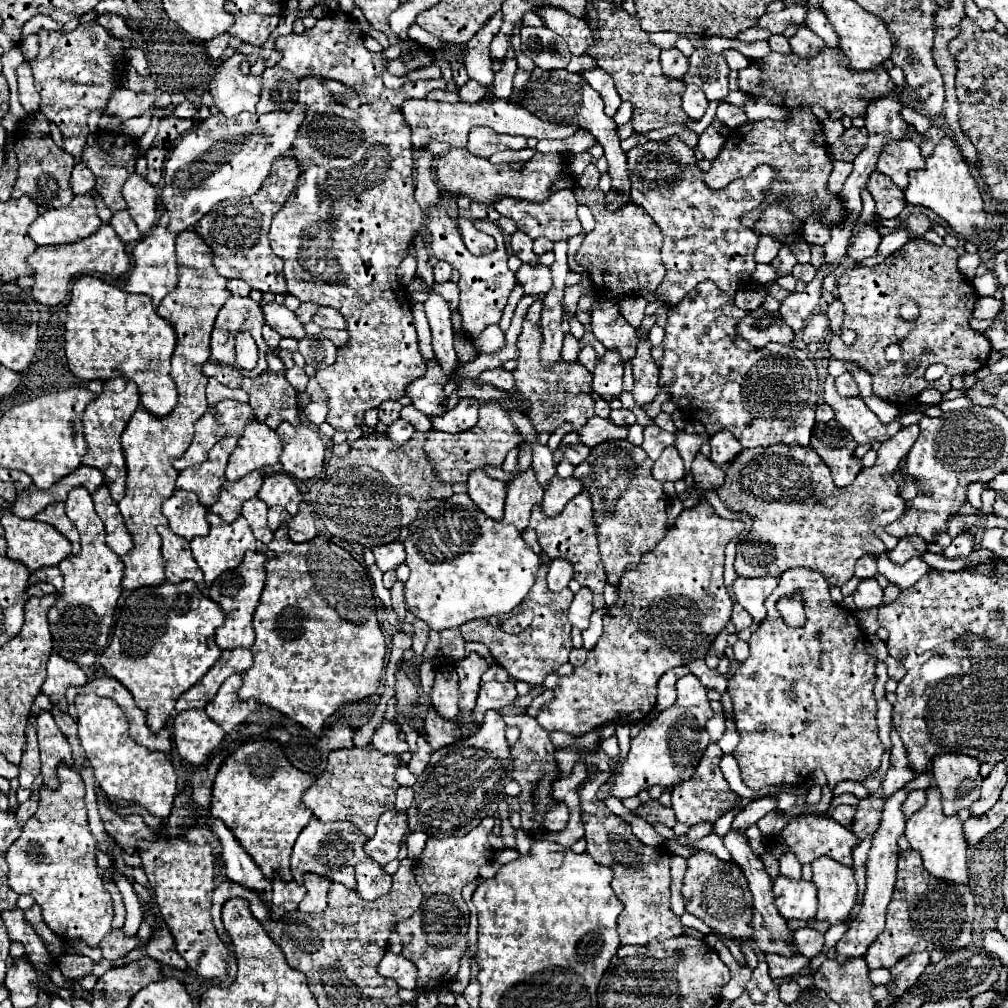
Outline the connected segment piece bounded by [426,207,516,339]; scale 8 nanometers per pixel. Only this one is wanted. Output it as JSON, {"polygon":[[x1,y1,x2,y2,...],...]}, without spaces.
{"polygon":[[436,207,426,211,426,227,428,227,428,235,430,235,432,255,438,257,440,261,448,261,454,269,460,271,460,281,458,281,460,307,458,307,458,311,462,315,462,329,472,339,476,339,488,325,494,325,494,323,500,321,502,311,504,311,506,301,508,301,508,295,516,285,514,273,508,269,508,253,506,253,506,247,504,247,502,231,492,221,486,221,486,219,484,221,474,221,474,227,478,231,484,231,484,233,488,233,496,239,496,251,494,253,490,253,488,257,476,257,464,247,462,237,460,237,460,229,446,211,436,209]]}

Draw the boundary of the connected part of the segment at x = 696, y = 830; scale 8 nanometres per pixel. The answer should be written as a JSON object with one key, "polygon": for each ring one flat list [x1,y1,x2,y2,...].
{"polygon":[[701,822,699,824,694,825,690,828,689,832,687,833,687,837,691,840,701,839,706,835,710,834,712,831,712,824,708,822]]}

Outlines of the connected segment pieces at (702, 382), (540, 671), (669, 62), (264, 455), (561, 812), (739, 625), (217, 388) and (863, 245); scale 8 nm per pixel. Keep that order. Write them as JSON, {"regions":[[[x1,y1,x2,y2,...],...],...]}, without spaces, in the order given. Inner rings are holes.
{"regions":[[[702,281,700,285,696,285,696,289,692,289,692,293,688,293,688,297,684,297,684,301,680,301,680,305,676,305,676,309,668,311,668,321,666,321,666,335,664,335,664,357,662,357,662,365,660,365,660,387,666,389,670,393,670,401,676,403,676,407,686,415,686,419,694,419,700,421,706,427,708,435,714,435,718,431,728,429,730,433,734,433,742,447,752,449,752,447,772,447,776,443,784,443,784,445,802,445,808,447,810,445,810,435,812,435,812,427,814,427,814,411,818,405,818,375,816,375,816,367,814,363,808,359,808,355,802,349,794,349,790,345,780,345,780,343,768,343,764,347,752,347,748,341,744,341,738,333,736,333,736,325,746,317,748,313,738,309,734,305,734,299,720,293,720,289,716,289,716,285,712,281]],[[542,563,540,569,536,571,536,583,522,603,522,607,532,607,532,611,534,611,532,625,528,629,524,629,522,633,518,633,518,635,504,633,500,629,498,617,472,621,472,623,466,623,460,627,464,639,488,645,488,649,498,665,502,665,514,679,530,681,532,687,536,687,540,681,544,681,544,677,548,673,552,673,560,665,568,663,568,653,572,649,572,641,570,641,572,625,568,621,568,607,572,603,574,593,570,589,562,589,560,593,550,591,546,587,546,573,548,573,548,565]],[[662,49,660,63,664,73,672,79,682,79,688,71,688,59,678,49]],[[250,421,244,435,238,439,234,453,230,455,226,479,238,481,264,465,276,465,280,451,282,443,276,437,276,431,260,421]],[[556,803,554,809,548,809,548,813,544,815,544,829,546,831,562,831,568,823,568,807,566,803]],[[734,605,734,613,732,613,732,623,736,625,736,631,742,631,742,629,746,629,746,627,750,627,754,621,752,621,752,617,750,617,750,613,742,607,742,605]],[[208,379,206,399,208,399,208,405,216,405,216,403,226,401,226,399,234,399,234,401,246,403,246,401,248,401,248,395,246,395,246,391,242,391,242,389,228,389,228,387,224,387,222,383,218,383,216,379]],[[858,225,858,237,852,241,852,245,848,247,848,257,856,263,860,263,866,257,874,257,876,249,882,241,882,235,876,227,872,225]]]}

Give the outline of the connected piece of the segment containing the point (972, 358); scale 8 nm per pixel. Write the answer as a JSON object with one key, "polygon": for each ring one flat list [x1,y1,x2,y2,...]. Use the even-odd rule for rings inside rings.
{"polygon":[[914,239,908,241,902,249,894,251,890,257,886,257,882,261,882,265,874,265,874,267,854,267,848,269,846,273,842,273,838,277,838,297,846,307,846,315,844,315,844,329,852,329,856,333,856,341,852,343,852,347,846,347,842,343,842,339,838,335,832,337,830,341,830,353,836,355,838,359,846,359,846,361,854,361,860,367,864,367,872,377,874,377,874,393,890,403,896,405,904,405,904,403,914,403,916,395,924,389,938,389,940,393,948,393,950,391,950,377,954,375,968,375,968,373,976,373,978,369,988,365,988,357,990,357,990,341,982,335,970,329,968,325,968,317,974,311,974,305,978,301,976,289,960,275,958,267,958,253,954,249,946,245,932,245,924,239],[906,299,914,299,920,305,920,317,916,321,904,321,898,317,898,307,900,303,904,303],[888,345,900,345,902,347,902,355,904,361,920,361,920,367,916,369,916,373,912,375,904,375,904,365,898,365,898,361,888,361,884,357,884,351],[932,363,942,363,946,365,946,375,942,375,940,379,928,383,924,379,924,371,932,365]]}

